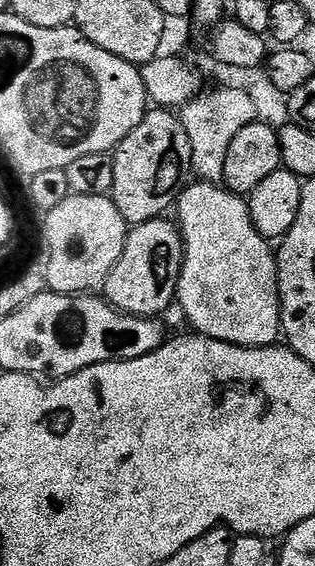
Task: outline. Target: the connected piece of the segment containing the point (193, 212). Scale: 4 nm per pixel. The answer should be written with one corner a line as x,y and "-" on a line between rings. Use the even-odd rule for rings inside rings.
214,182
188,185
177,203
177,225
183,237
183,271
179,277
177,306
183,309
196,335
227,342
230,346
273,346
280,341
279,264
268,239
257,232
250,205
240,195

